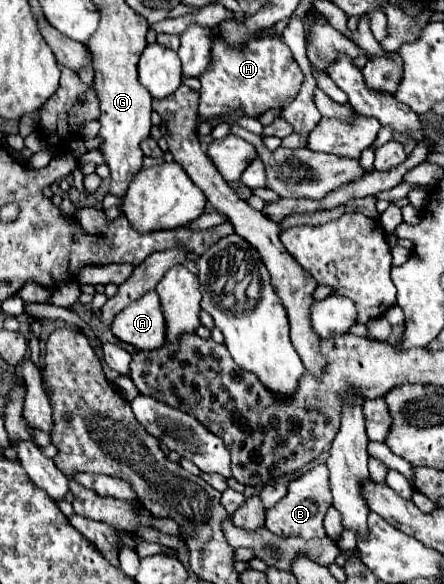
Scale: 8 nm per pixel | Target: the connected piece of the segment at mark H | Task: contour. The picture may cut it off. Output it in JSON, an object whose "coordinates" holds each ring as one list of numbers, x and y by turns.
{"coordinates":[[215,36,211,54,213,54,211,66,205,70,205,74,199,76,201,118,231,114,239,108,245,110,247,116,257,118,269,108,289,104,303,82,303,72,283,40,253,38,243,48,227,48,227,44,219,36]]}

